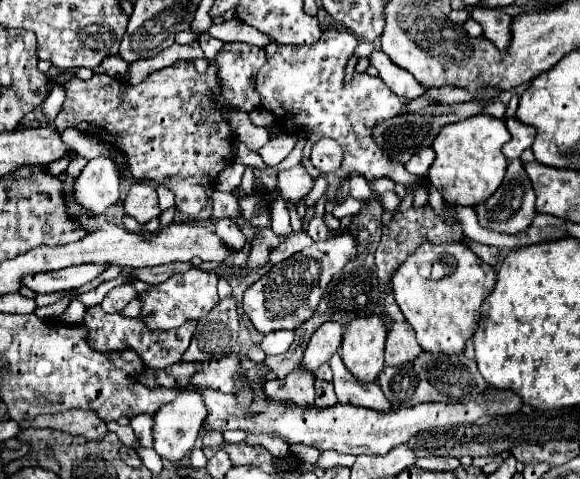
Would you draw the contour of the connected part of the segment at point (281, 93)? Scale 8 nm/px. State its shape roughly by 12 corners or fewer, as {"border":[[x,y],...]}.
{"border":[[327,28],[313,46],[265,48],[261,106],[287,132],[343,148],[327,174],[423,182],[371,138],[407,98],[345,64],[359,40]]}

